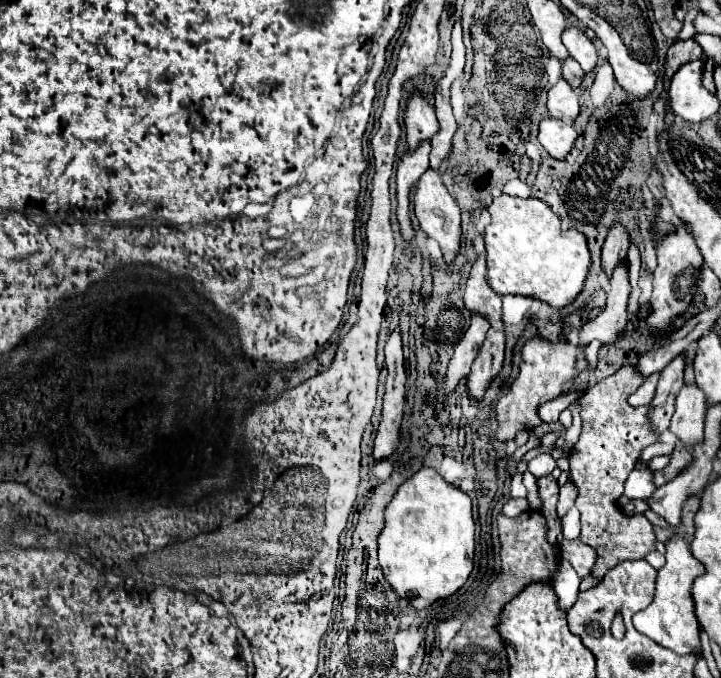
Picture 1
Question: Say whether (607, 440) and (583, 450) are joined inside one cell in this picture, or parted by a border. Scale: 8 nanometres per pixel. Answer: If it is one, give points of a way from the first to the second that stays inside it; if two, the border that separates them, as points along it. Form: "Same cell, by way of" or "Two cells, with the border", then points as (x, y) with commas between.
Same cell, by way of (587, 441)

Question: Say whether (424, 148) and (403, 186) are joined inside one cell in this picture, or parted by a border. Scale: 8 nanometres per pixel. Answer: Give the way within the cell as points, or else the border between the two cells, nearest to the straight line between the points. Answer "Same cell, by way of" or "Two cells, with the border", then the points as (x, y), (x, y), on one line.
Same cell, by way of (401, 178)

